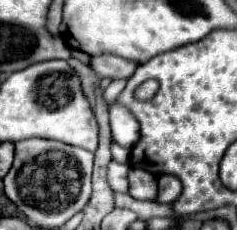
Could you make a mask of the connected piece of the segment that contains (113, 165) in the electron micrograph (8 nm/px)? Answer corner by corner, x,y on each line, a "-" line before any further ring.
111,161
109,169
107,169
107,181
109,183
127,183
127,173
129,173
129,165

